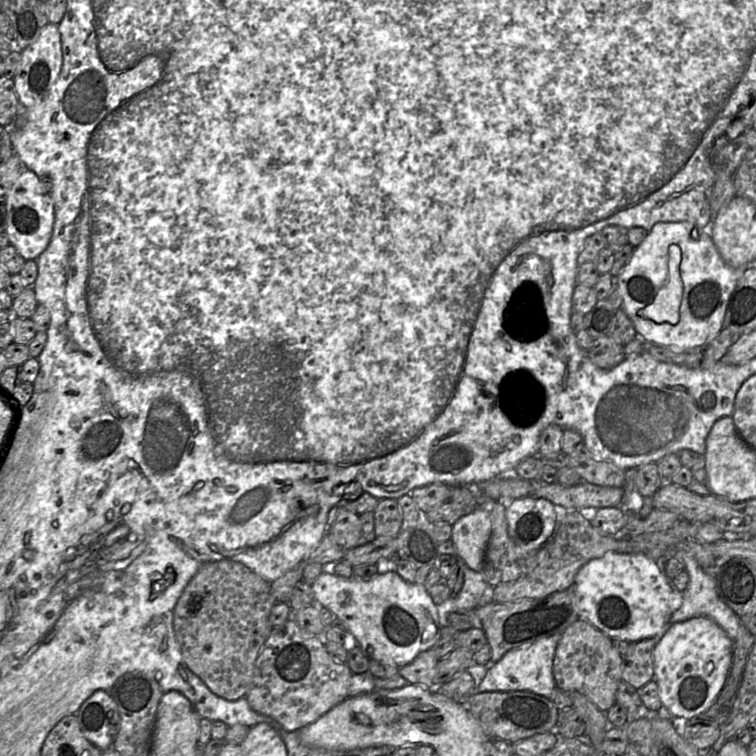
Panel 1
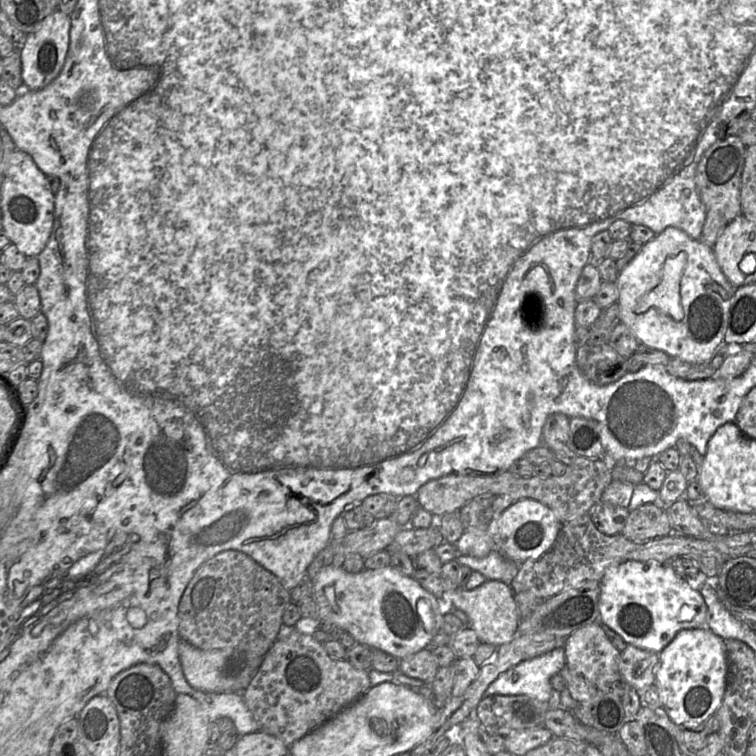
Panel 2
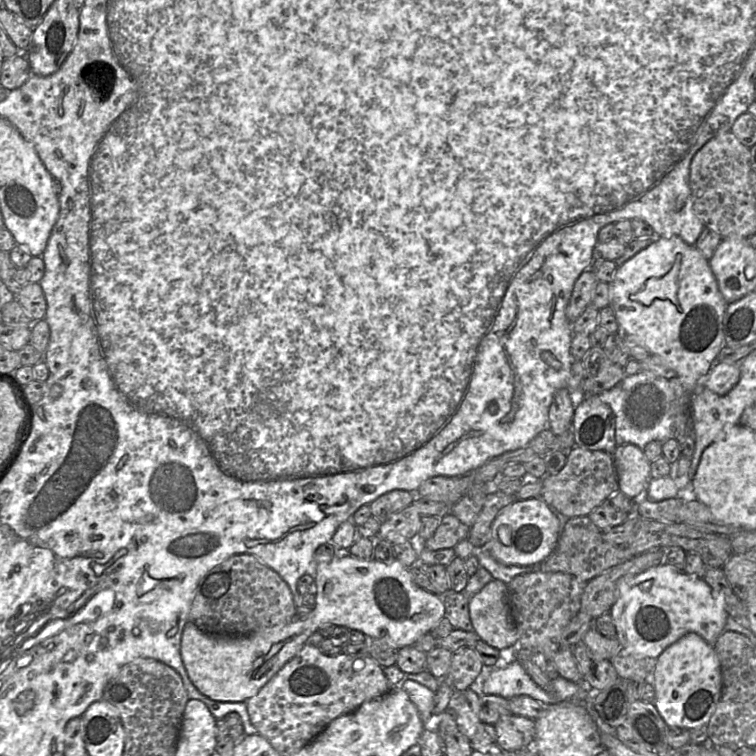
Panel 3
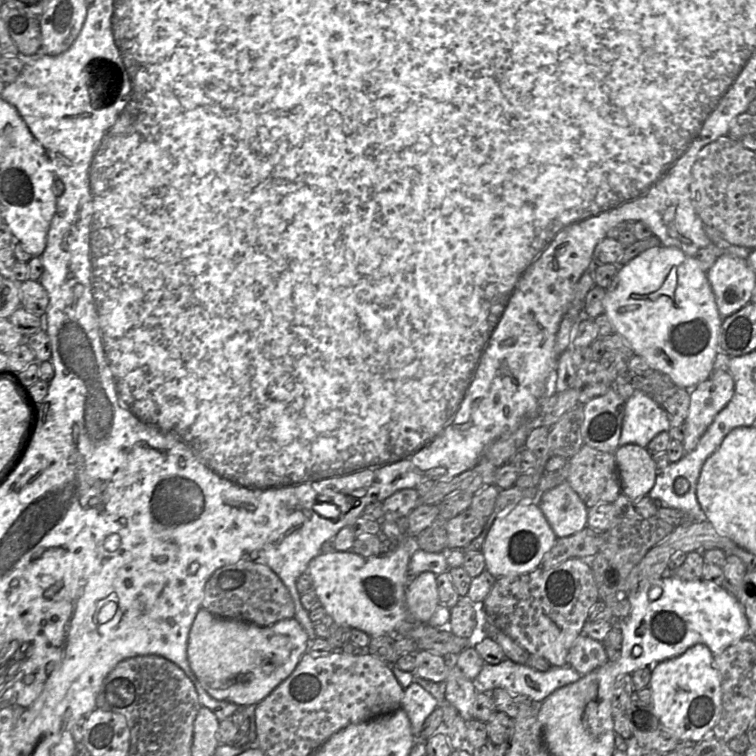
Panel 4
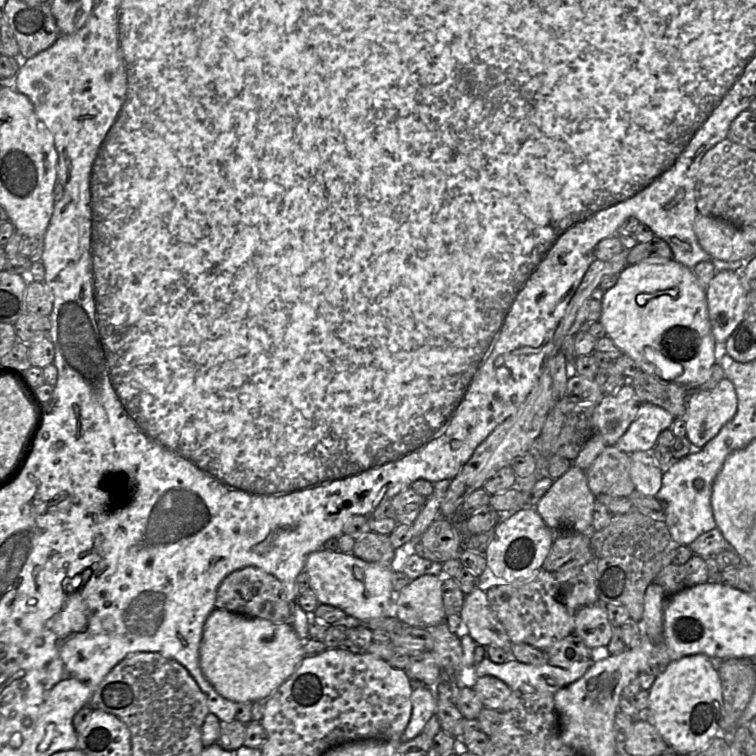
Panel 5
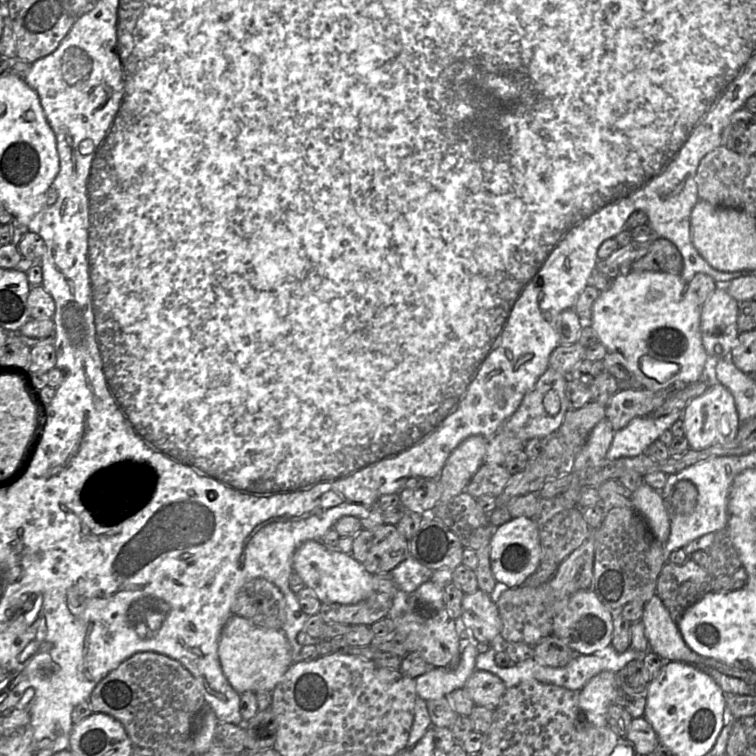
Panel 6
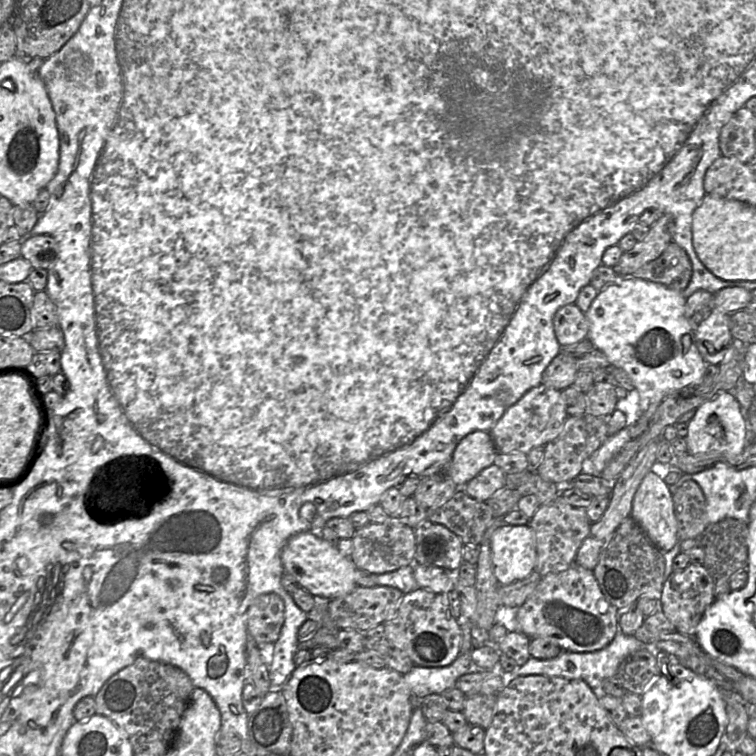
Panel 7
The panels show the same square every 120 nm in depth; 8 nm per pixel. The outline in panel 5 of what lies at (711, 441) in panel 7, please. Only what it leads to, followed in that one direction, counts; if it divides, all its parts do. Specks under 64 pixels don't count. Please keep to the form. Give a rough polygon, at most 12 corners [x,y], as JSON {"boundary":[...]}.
{"boundary":[[732,382],[693,392],[686,437],[703,448],[737,412]]}

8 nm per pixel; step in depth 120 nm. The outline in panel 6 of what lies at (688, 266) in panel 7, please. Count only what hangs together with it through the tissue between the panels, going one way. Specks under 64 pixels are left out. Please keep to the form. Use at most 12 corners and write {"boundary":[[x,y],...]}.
{"boundary":[[656,237],[632,271],[680,275],[683,258],[670,240]]}

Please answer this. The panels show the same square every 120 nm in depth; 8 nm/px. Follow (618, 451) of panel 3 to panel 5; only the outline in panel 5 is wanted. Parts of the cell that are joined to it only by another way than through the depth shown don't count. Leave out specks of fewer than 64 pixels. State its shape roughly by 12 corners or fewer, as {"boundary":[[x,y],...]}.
{"boundary":[[651,453],[630,454],[635,489],[655,496],[663,471]]}

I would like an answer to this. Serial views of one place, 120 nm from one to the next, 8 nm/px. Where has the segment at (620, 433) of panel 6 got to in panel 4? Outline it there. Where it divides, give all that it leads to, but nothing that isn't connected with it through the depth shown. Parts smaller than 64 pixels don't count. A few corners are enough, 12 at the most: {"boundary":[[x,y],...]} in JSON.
{"boundary":[[636,389],[626,400],[619,446],[647,448],[670,428],[666,412]]}

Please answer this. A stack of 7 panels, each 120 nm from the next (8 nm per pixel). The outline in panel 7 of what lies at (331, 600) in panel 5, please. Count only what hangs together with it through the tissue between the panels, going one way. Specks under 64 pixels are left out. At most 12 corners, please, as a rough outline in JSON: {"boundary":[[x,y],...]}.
{"boundary":[[317,532],[282,549],[284,573],[314,597],[357,587],[355,564]]}

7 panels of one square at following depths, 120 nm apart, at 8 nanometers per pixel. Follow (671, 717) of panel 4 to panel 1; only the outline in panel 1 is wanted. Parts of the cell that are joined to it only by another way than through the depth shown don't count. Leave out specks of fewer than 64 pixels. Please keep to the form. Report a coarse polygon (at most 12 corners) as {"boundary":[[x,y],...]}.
{"boundary":[[705,616],[654,647],[661,703],[691,719],[713,704],[733,644]]}

